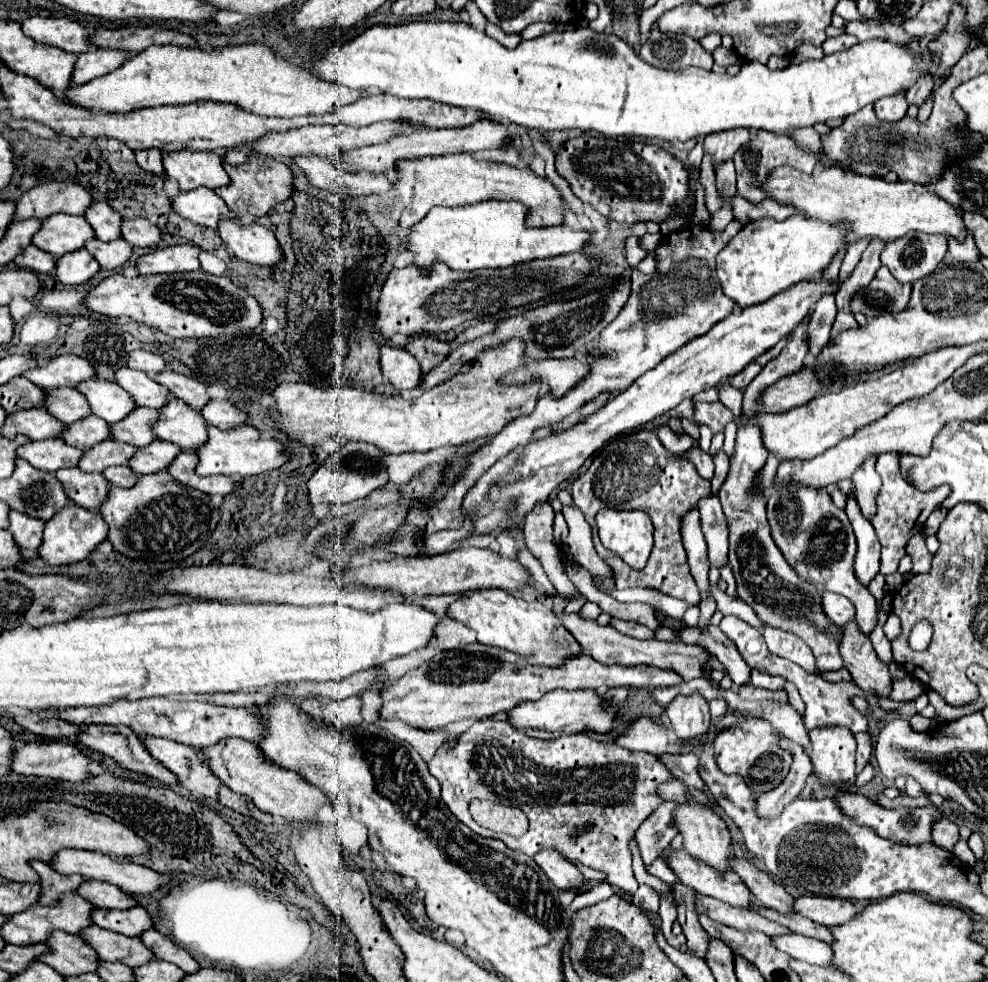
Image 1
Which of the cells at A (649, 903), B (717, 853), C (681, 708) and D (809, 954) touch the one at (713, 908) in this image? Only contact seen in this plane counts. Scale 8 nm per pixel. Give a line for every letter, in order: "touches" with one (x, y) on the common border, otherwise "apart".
A: apart
B: apart
C: apart
D: touches (782, 934)

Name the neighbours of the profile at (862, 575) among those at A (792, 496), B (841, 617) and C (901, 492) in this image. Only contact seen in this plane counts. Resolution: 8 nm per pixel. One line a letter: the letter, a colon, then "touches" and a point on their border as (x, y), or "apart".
A: touches (856, 548)
B: apart
C: touches (879, 544)

